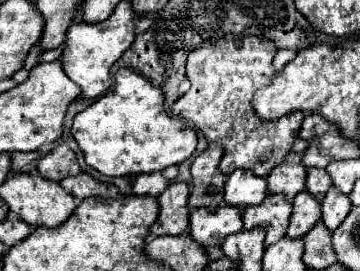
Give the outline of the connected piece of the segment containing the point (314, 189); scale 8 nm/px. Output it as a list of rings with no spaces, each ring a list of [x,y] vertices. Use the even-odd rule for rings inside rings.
[[[315,167],[307,169],[307,191],[309,191],[315,199],[321,199],[321,201],[323,201],[325,193],[327,193],[327,189],[329,189],[331,185],[333,185],[333,183],[331,183],[331,177],[329,177],[329,173],[327,173],[325,169],[315,169]]]

